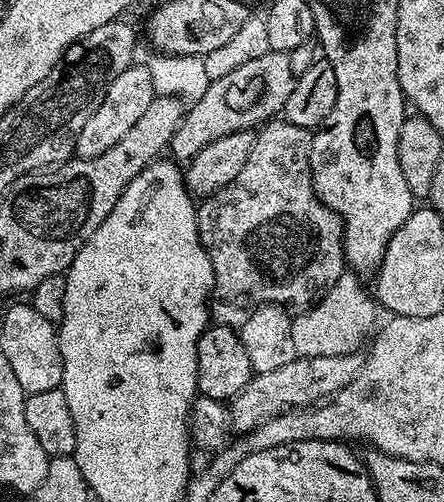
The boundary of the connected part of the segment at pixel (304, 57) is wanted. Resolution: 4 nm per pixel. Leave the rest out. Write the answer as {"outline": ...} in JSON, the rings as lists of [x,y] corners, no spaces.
{"outline":[[[306,42],[292,51],[266,51],[261,57],[241,65],[241,69],[233,69],[229,77],[212,79],[205,93],[201,93],[201,97],[186,108],[169,144],[170,154],[176,160],[189,161],[217,137],[249,131],[276,118],[282,112],[285,101],[289,101],[289,93],[293,93],[297,81],[301,81],[301,73],[315,63],[317,51],[311,46],[310,42]]]}

